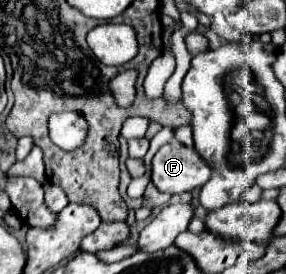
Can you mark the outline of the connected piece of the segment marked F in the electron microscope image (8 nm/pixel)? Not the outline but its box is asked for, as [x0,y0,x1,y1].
[152,141,210,193]

